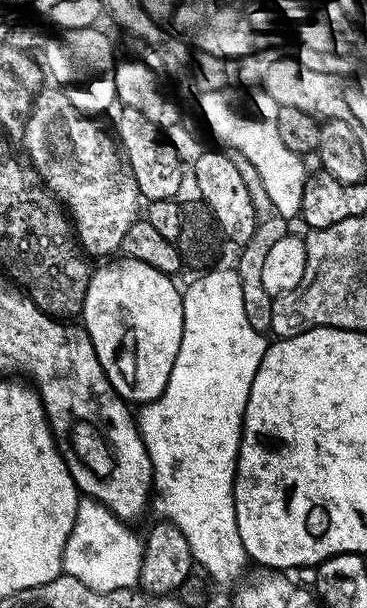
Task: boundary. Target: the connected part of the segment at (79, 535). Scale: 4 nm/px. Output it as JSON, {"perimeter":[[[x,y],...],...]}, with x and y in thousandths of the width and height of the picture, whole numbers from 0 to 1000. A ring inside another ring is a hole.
{"perimeter":[[[237,816],[221,817],[207,829],[202,868],[191,868],[191,882],[180,888],[172,942],[202,954],[223,954],[234,967],[256,967],[267,974],[362,969],[381,954],[381,923],[392,913],[392,900],[384,880],[360,878],[360,870],[357,863],[330,859],[322,849],[300,844],[272,826]]]}

